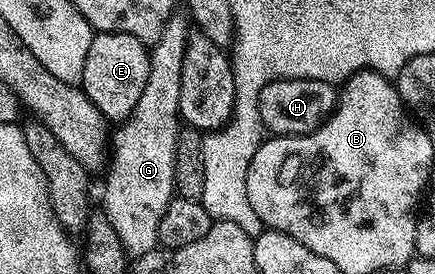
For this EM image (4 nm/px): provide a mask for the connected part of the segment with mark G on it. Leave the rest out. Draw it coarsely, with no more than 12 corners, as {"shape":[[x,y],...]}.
{"shape":[[188,21],[150,45],[101,208],[131,258],[176,195]]}

